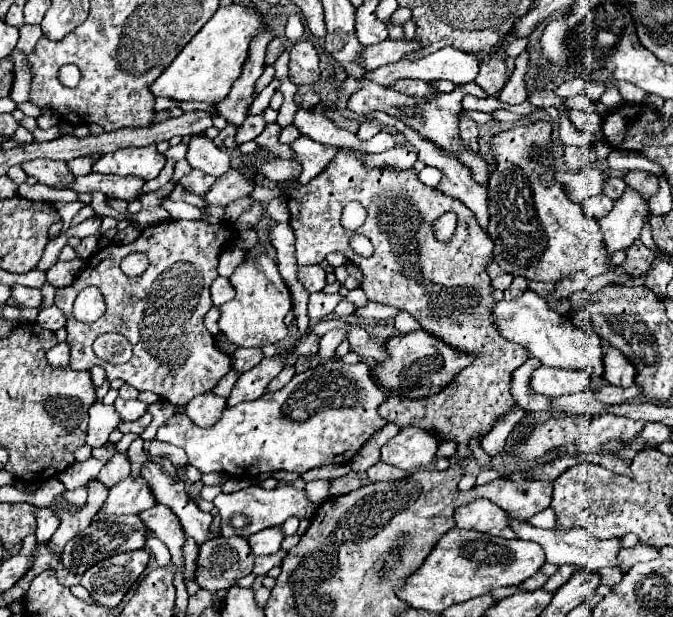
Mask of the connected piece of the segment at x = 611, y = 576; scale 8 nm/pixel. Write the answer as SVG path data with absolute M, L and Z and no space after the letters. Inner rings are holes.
M603 568L600 571L598 571L598 574L600 575L602 584L612 587L616 584L618 584L622 578L623 574L622 571L619 568Z

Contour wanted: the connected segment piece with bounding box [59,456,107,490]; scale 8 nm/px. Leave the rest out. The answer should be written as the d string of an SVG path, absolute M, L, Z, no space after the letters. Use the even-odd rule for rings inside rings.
M91 456L85 462L77 462L71 468L67 468L63 474L59 474L59 478L67 490L75 490L75 488L87 484L105 464L107 464L105 460L97 460Z

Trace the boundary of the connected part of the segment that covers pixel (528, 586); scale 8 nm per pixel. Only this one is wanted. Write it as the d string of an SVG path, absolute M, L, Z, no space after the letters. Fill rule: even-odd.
M537 572L533 578L527 578L519 588L521 590L527 590L527 592L531 592L531 590L539 590L539 588L543 588L543 584L547 582L547 576L543 574L543 572Z

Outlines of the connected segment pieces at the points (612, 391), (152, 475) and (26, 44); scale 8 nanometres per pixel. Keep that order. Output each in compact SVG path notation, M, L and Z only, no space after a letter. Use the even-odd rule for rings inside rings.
M607 384L599 392L595 392L597 400L605 402L605 404L623 404L623 402L629 402L629 400L637 398L639 394L641 394L641 388L637 384L633 384L629 388L617 388L617 386Z
M151 460L141 466L141 476L151 484L151 490L155 490L159 502L179 516L187 536L191 536L197 544L203 544L205 540L213 538L211 534L213 516L197 508L181 480L173 480L173 476L169 476L161 464L155 464Z
M21 26L19 28L19 42L17 42L17 50L25 52L25 54L31 54L37 40L43 36L41 28L39 26Z

